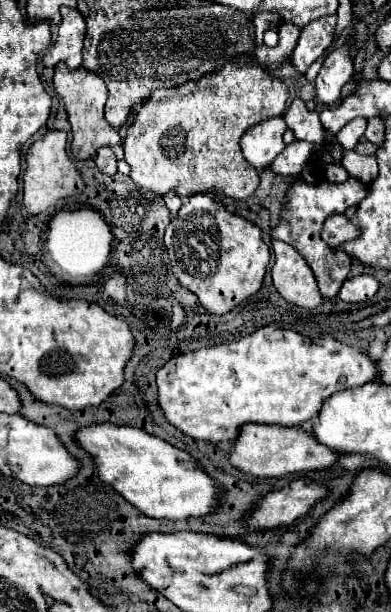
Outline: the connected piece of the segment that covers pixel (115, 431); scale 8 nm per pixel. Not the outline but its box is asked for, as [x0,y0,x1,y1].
[73,423,217,521]

